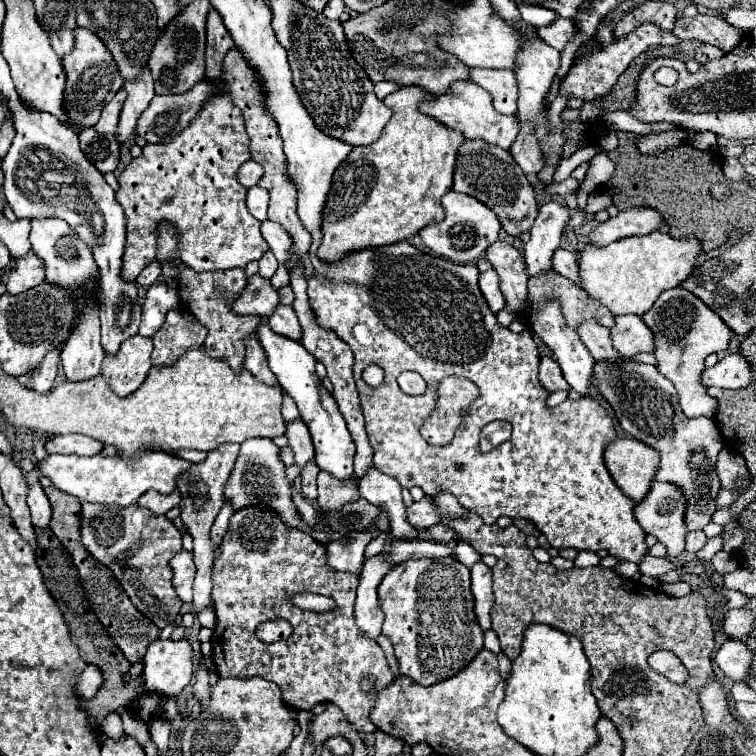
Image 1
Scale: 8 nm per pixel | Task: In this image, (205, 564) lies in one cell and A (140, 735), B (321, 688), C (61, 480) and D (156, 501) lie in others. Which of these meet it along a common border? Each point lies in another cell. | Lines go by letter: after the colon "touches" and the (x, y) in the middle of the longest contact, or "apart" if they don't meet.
A: apart
B: touches (212, 576)
C: touches (182, 473)
D: touches (180, 496)

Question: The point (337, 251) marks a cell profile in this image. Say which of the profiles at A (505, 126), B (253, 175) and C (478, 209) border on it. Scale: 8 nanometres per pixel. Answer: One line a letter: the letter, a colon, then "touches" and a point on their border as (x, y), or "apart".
A: touches (438, 119)
B: apart
C: touches (442, 207)

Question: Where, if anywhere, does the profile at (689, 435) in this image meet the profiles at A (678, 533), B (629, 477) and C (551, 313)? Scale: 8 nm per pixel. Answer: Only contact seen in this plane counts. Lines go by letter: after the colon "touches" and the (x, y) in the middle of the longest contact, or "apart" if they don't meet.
A: touches (682, 497)
B: touches (650, 447)
C: touches (592, 371)

